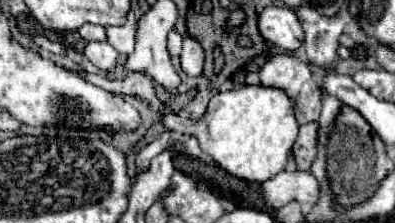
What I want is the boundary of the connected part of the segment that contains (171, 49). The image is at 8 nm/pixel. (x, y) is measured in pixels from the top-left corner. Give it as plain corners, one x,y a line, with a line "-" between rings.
175,30
169,32
169,40
167,40
167,52
169,52
169,56
179,56
181,54
181,40
183,38

